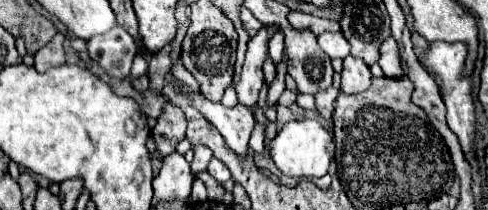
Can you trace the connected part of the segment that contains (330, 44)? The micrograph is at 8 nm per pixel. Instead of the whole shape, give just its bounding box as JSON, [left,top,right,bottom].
[318,32,350,58]

